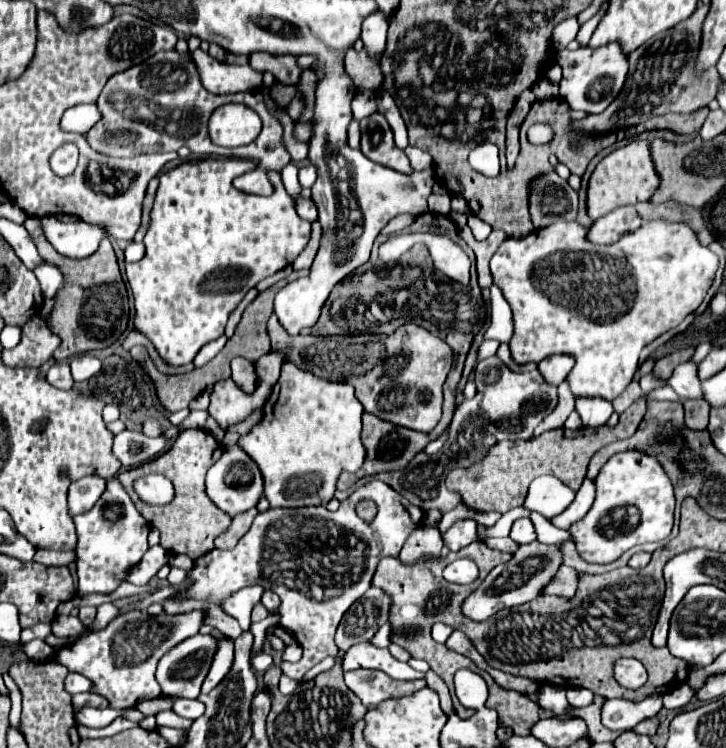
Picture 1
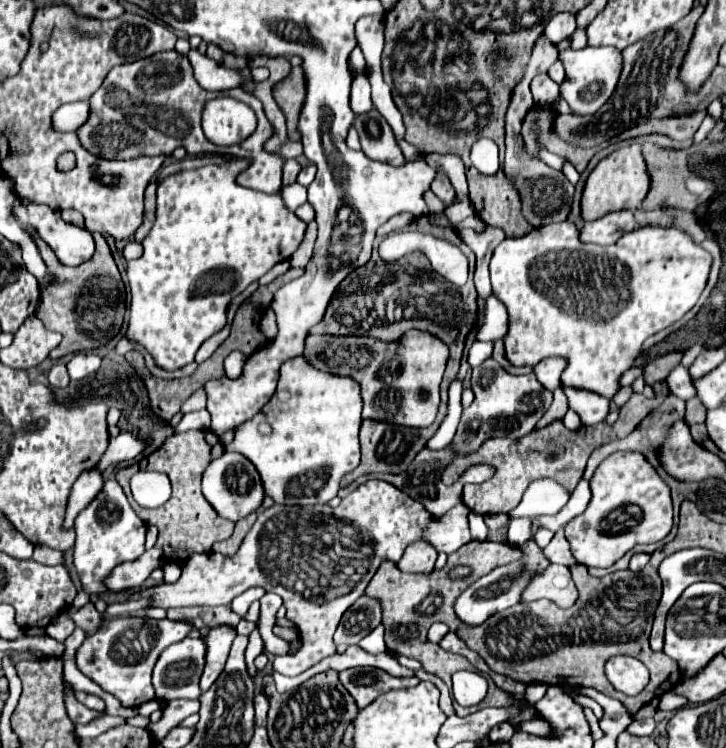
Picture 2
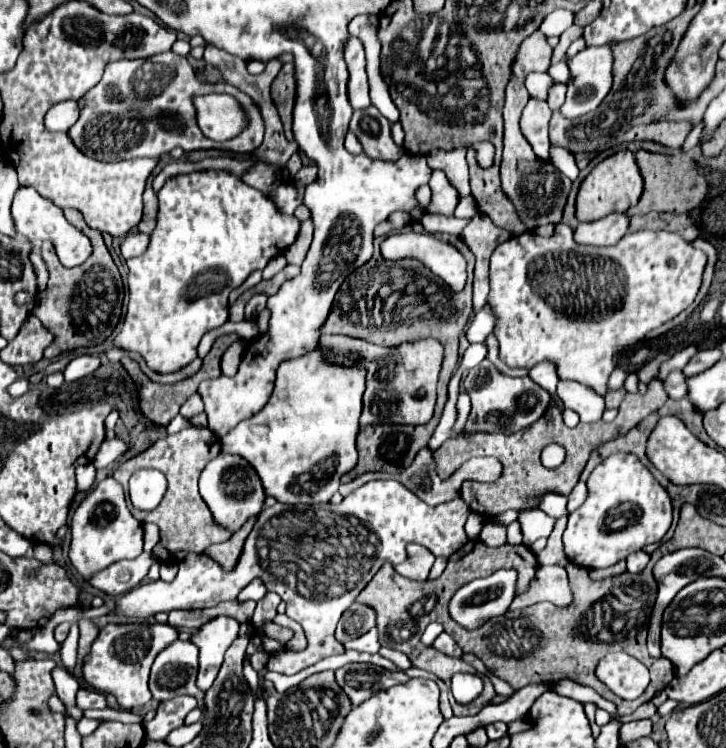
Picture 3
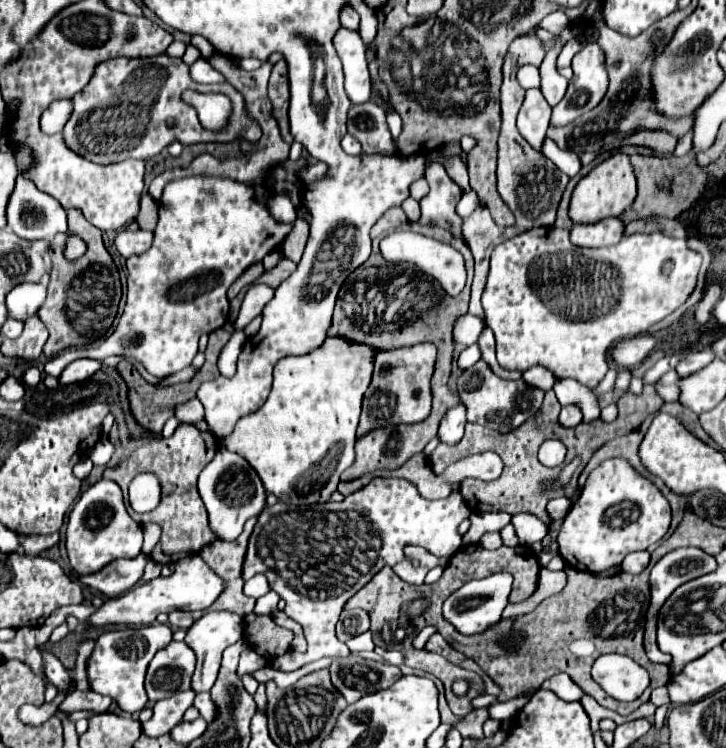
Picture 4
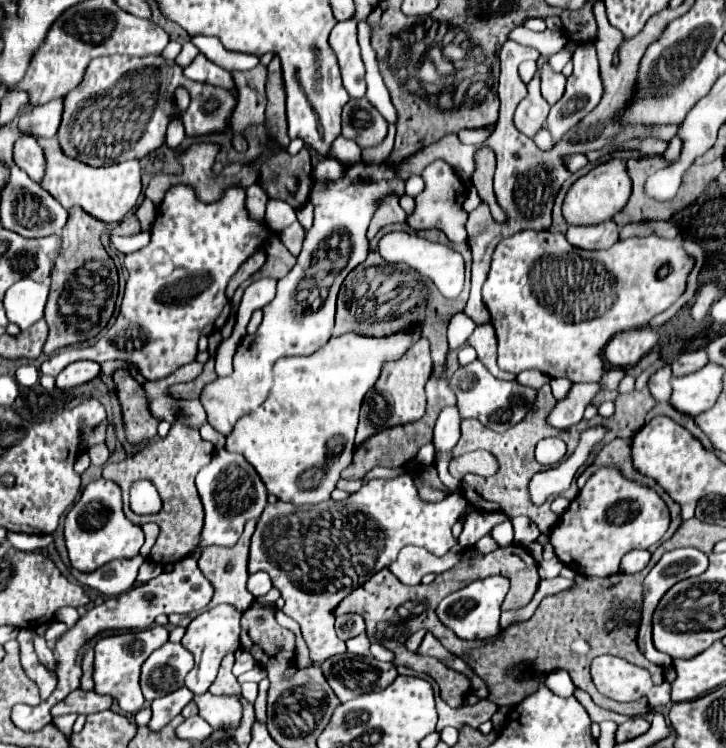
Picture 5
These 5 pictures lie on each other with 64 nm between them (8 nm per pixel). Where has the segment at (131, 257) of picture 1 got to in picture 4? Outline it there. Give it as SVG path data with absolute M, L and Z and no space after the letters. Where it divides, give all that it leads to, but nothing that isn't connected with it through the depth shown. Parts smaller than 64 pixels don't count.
M136 230L136 232L118 232L114 238L114 244L118 248L118 252L128 258L132 254L140 254L146 248L150 248L152 244L152 232L144 232L144 230Z

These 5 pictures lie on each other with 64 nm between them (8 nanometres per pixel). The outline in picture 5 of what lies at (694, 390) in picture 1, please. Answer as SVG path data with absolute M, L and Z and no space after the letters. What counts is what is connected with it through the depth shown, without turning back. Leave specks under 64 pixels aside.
M664 366L664 368L656 370L656 372L650 376L650 380L648 380L648 390L650 390L650 394L652 394L654 400L664 402L664 400L670 398L670 376L672 376L670 366Z

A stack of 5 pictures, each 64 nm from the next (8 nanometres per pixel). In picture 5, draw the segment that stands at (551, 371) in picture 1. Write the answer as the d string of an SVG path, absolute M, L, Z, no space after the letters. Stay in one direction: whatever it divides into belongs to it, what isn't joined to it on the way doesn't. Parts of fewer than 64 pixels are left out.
M526 370L526 372L520 372L516 376L516 380L522 384L522 386L528 386L528 388L540 388L542 384L550 382L550 376L544 376L542 372L538 370Z

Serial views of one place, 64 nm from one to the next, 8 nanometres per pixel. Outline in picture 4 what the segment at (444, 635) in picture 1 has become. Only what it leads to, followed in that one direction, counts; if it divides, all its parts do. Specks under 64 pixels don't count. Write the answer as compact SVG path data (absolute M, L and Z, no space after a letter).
M426 626L423 628L417 636L413 639L413 646L417 649L424 648L428 639L437 632L437 629L433 626Z

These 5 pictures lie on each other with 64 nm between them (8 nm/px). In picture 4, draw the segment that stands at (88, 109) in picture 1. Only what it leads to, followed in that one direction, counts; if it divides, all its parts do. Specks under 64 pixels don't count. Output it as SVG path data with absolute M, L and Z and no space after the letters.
M56 100L42 112L40 130L46 134L62 132L68 116L70 116L70 100Z

